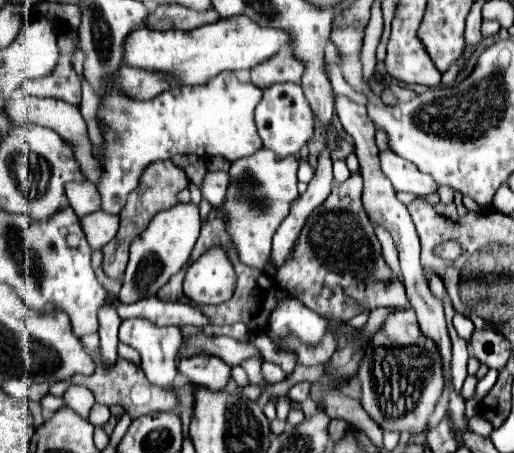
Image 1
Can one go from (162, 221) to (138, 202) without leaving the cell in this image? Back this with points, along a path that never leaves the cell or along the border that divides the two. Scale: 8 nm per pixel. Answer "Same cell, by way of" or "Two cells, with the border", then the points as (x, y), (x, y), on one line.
Two cells, with the border (120, 282), (127, 267), (131, 242), (147, 228), (157, 212), (168, 210), (178, 203)

